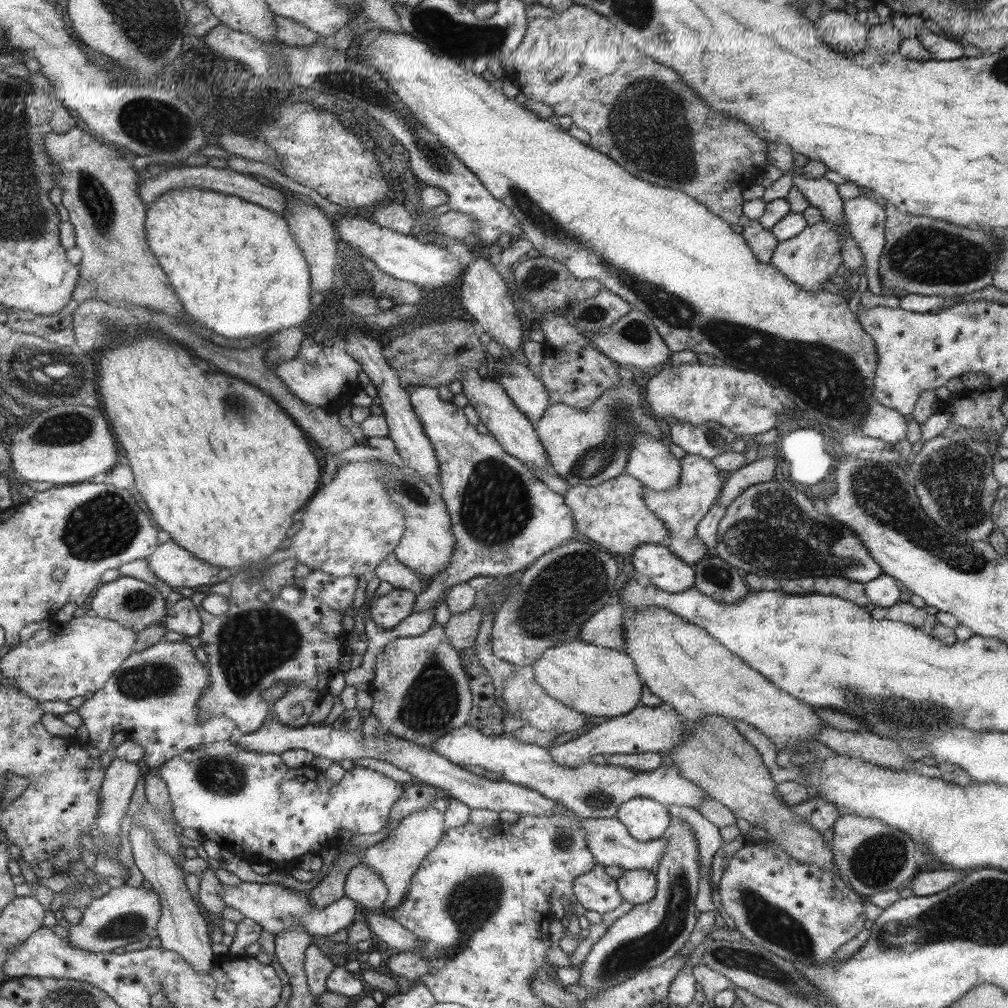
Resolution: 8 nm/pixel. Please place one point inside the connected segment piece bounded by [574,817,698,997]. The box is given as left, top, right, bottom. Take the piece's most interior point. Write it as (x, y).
(649, 934)

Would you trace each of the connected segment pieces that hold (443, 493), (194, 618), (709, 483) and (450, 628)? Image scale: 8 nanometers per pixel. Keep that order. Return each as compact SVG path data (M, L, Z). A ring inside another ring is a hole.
M409 386L407 389L411 407L426 437L430 439L438 463L438 482L440 497L446 503L451 526L455 537L454 554L446 567L432 577L426 589L423 589L415 602L415 612L434 609L443 599L449 587L466 583L473 576L500 577L515 574L534 564L543 554L567 543L573 534L573 514L570 507L563 504L559 494L549 490L543 482L533 476L526 463L507 454L501 444L492 435L477 434L471 422L466 418L463 408L451 401L441 401L436 387Z
M182 598L169 605L167 617L163 620L167 631L182 634L185 637L198 636L201 632L201 620L190 599Z
M684 455L679 459L681 463L681 480L667 490L651 490L642 484L643 499L646 506L665 523L669 531L669 538L665 545L684 563L695 564L698 560L709 555L706 546L695 535L695 528L699 521L706 516L711 506L715 505L717 492L722 490L721 480L717 475L717 468L710 459L697 455Z
M477 607L471 608L467 612L450 615L444 628L451 647L459 651L474 647L475 638L480 628L480 620L480 610Z

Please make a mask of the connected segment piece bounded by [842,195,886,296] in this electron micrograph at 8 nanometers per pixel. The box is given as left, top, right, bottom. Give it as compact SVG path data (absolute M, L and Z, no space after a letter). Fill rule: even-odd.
M859 195L851 200L844 200L842 210L846 229L862 251L867 288L878 296L880 282L877 262L884 243L886 211L874 201Z

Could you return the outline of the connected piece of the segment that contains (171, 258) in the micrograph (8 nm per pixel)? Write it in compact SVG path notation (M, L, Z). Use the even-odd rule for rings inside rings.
M197 189L171 190L150 204L145 222L146 241L155 250L159 266L167 270L175 294L183 302L183 310L205 328L223 338L249 338L273 334L286 328L299 327L309 316L309 272L302 251L282 215L249 204L237 195L217 194L217 191ZM191 202L191 228L187 210Z

